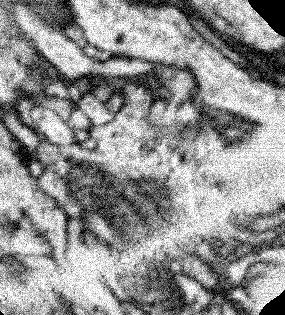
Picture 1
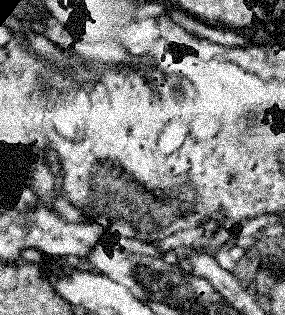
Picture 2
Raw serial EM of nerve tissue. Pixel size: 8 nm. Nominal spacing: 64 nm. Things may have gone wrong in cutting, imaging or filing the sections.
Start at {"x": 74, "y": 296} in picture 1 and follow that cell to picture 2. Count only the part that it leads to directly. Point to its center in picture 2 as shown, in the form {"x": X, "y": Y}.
{"x": 98, "y": 294}

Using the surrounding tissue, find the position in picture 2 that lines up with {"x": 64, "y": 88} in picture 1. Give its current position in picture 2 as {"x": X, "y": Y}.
{"x": 59, "y": 90}

